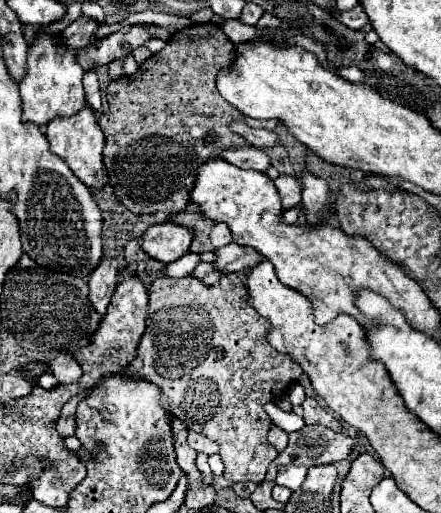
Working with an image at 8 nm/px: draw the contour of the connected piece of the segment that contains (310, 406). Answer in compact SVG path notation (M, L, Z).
M306 397L306 401L304 401L304 415L302 417L304 417L304 421L308 425L324 425L324 427L328 427L332 431L340 431L340 421L334 419L326 409L322 409L318 405L318 401L312 399L312 397Z

